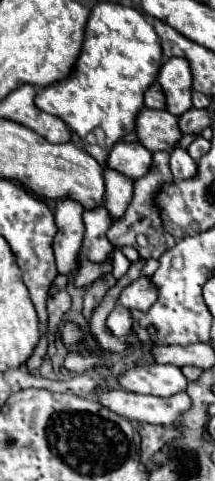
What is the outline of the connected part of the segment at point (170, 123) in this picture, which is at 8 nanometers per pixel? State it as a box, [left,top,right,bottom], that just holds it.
[136,108,182,150]

